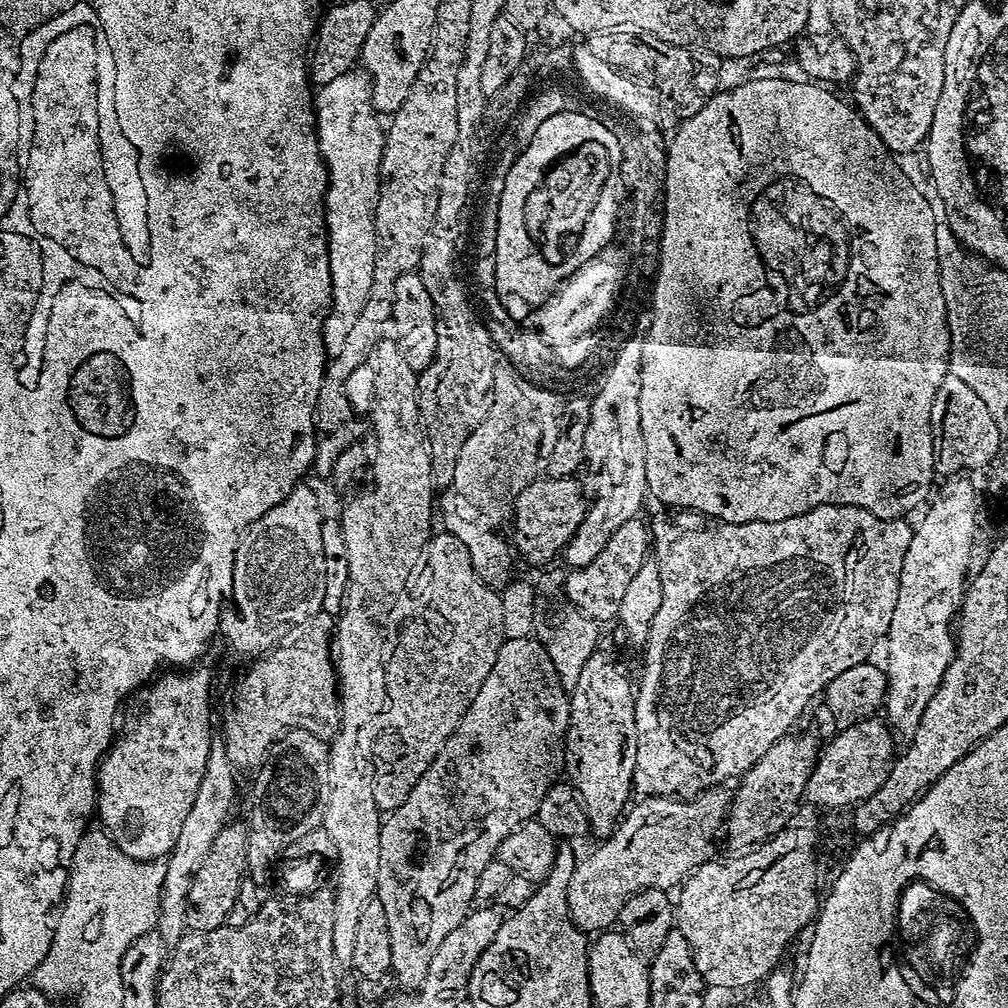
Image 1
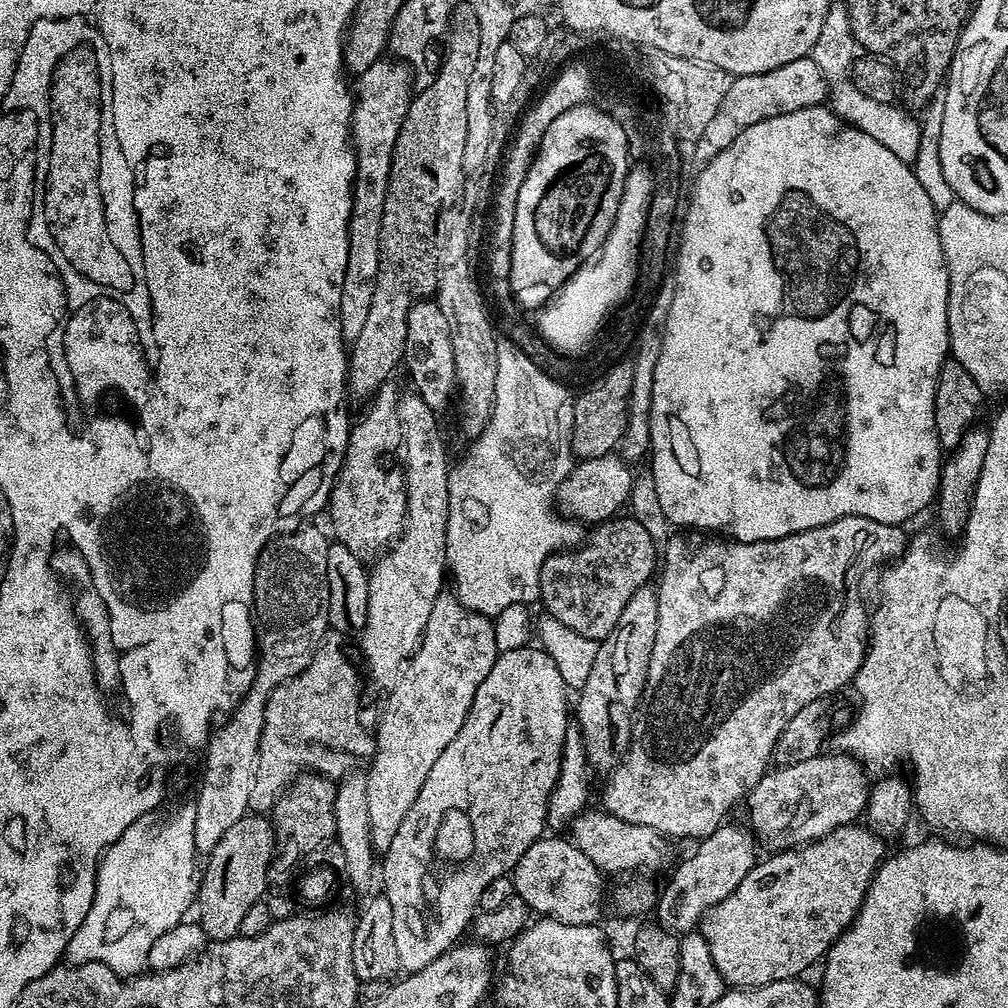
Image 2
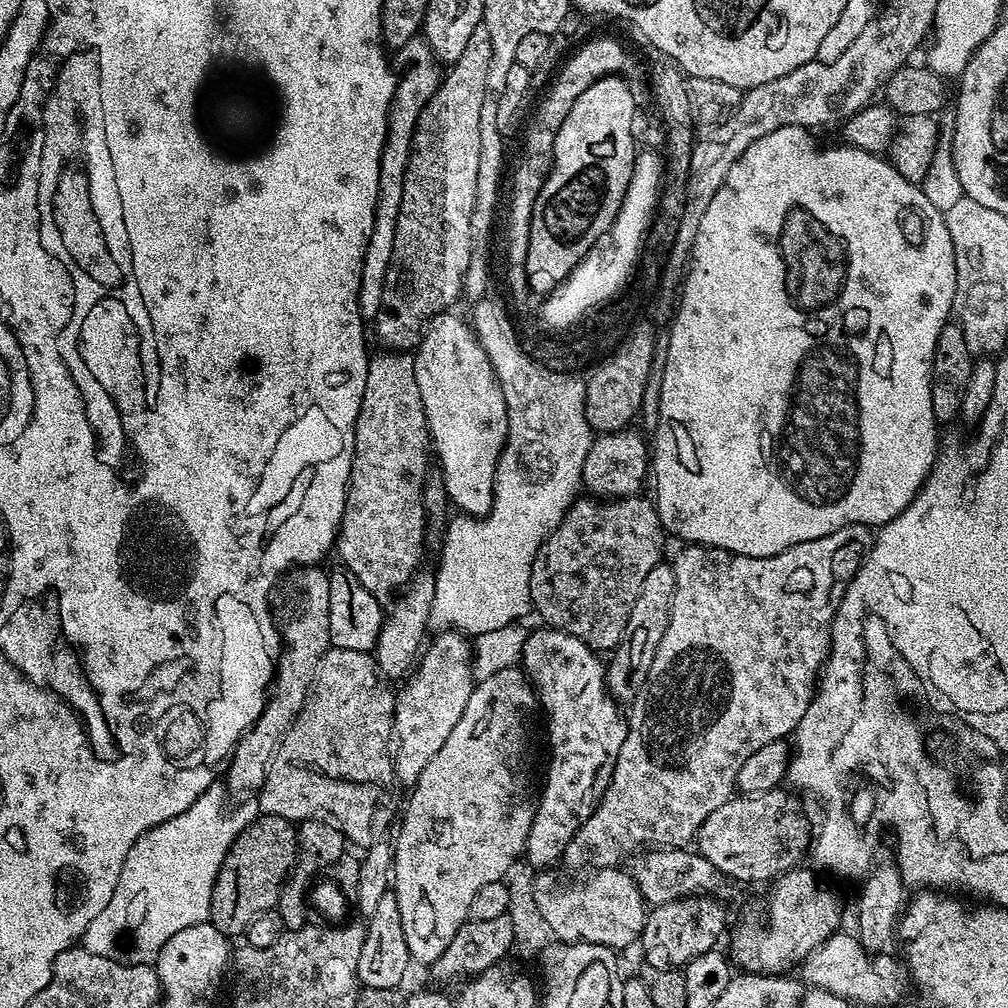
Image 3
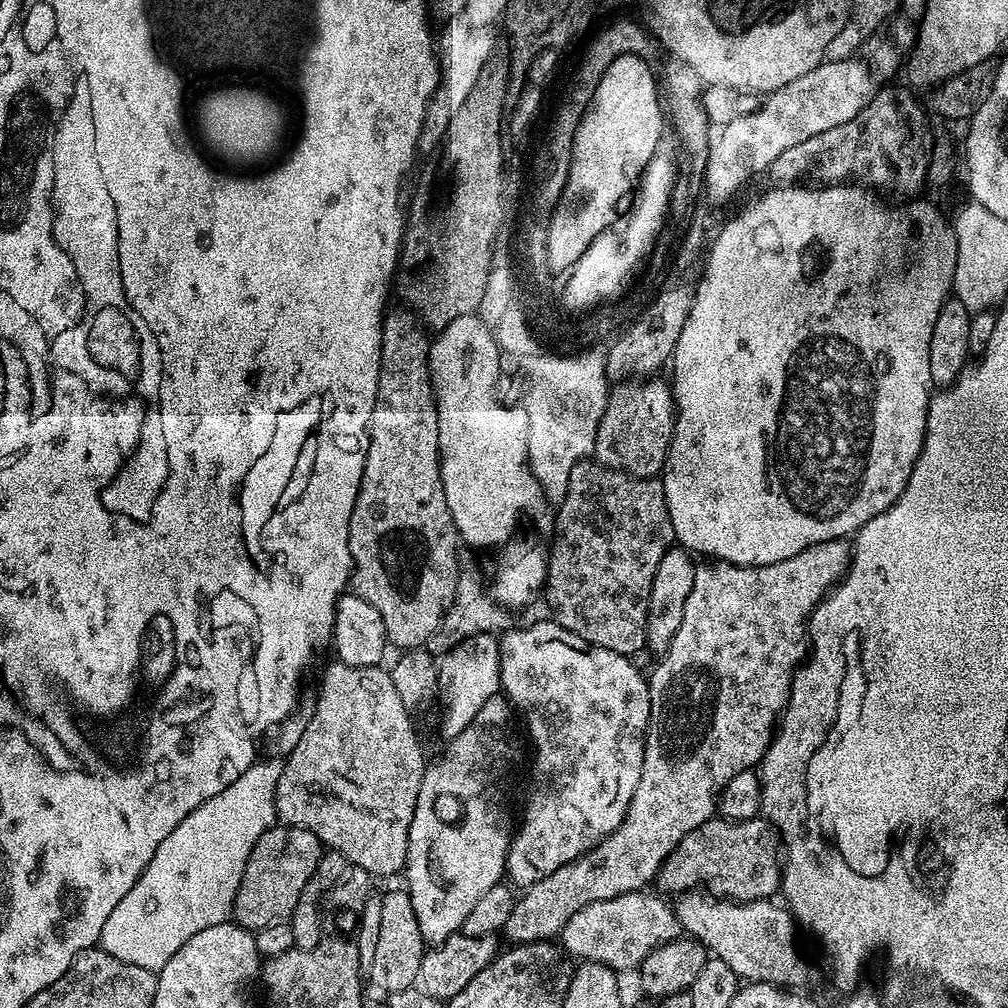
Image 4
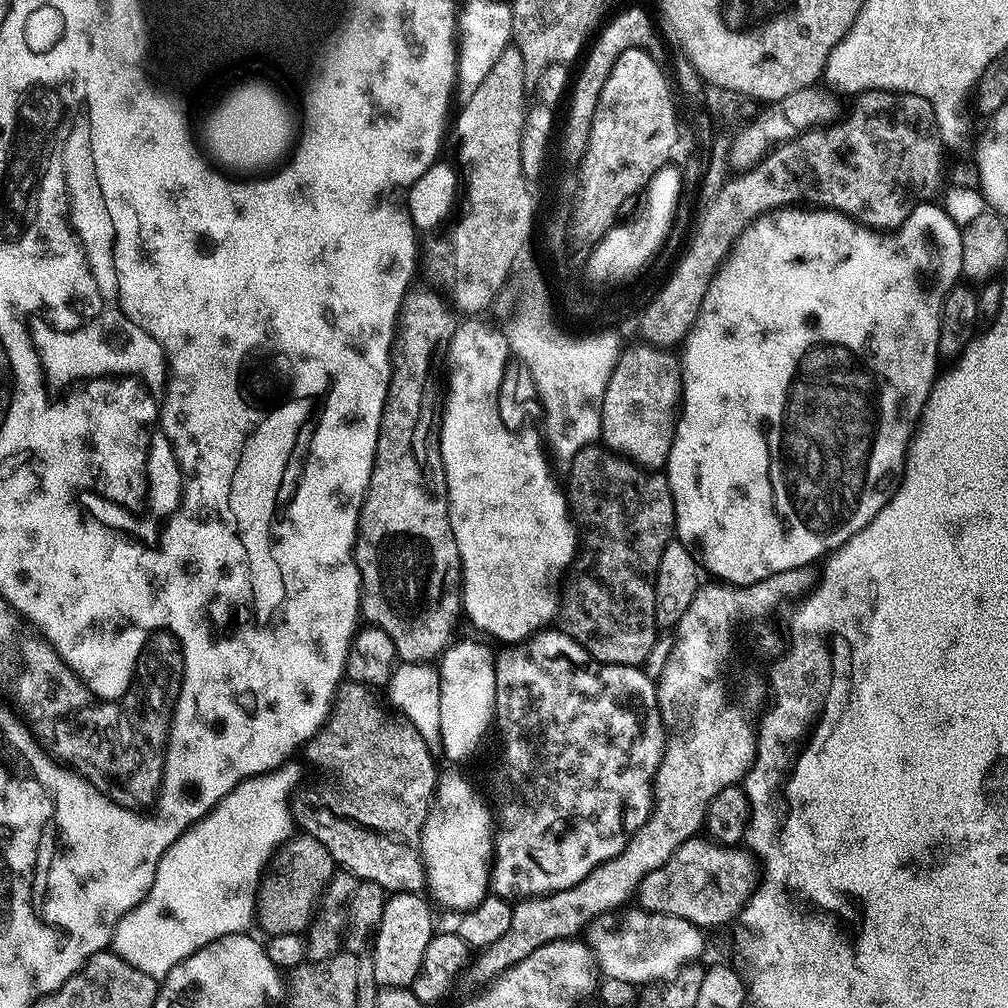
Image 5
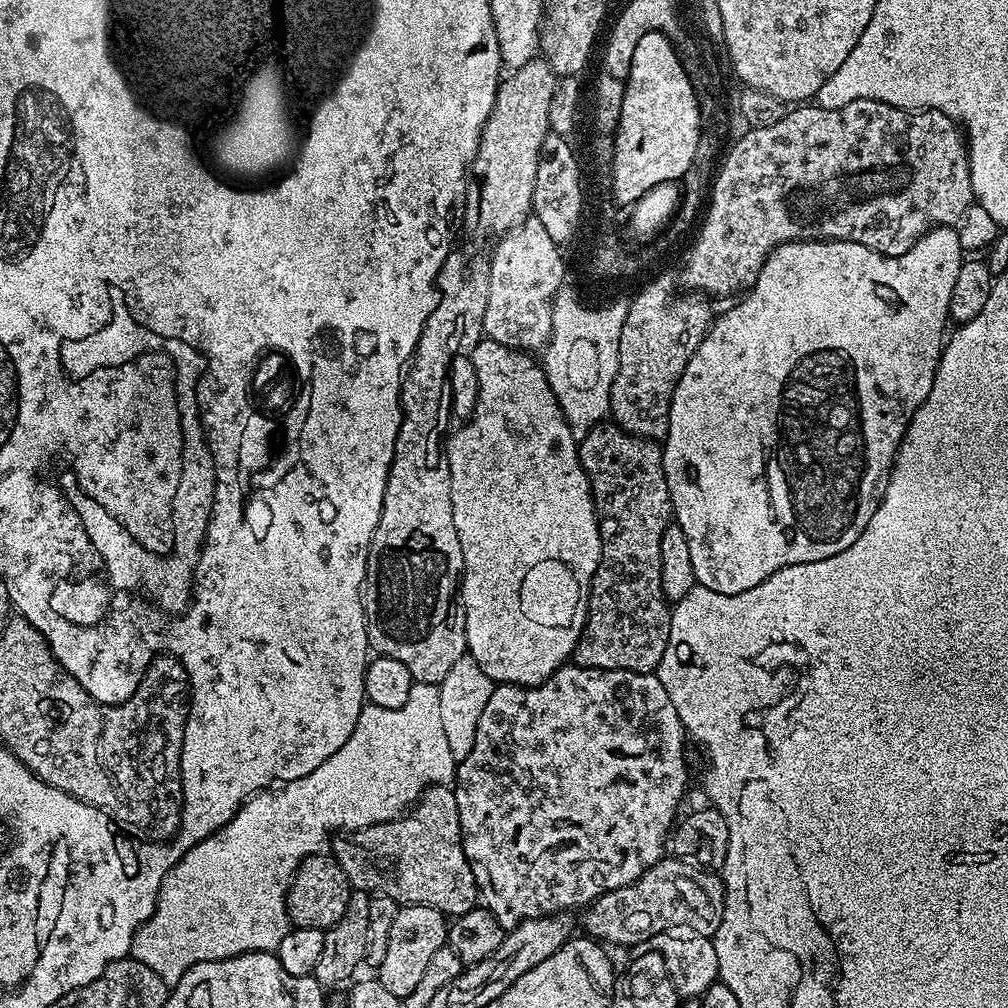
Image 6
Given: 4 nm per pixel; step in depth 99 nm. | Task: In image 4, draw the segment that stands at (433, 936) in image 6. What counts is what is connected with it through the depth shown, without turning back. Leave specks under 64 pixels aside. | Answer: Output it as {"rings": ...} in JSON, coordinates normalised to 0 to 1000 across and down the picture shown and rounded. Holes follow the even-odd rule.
{"rings":[[[404,884],[380,886],[377,889],[379,895],[379,916],[375,923],[375,936],[371,942],[371,955],[363,961],[363,968],[369,971],[373,980],[378,980],[381,986],[398,984],[413,976],[415,958],[419,958],[419,950],[423,943],[423,938],[419,931],[419,923],[415,923],[415,907],[411,907],[411,899],[407,895]]]}

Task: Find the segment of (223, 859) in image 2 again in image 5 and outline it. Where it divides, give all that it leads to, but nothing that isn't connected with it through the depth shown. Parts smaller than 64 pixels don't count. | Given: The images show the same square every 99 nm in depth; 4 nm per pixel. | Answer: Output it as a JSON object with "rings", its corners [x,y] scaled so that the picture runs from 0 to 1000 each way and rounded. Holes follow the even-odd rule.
{"rings":[[[291,827],[274,842],[268,860],[263,864],[252,894],[252,913],[262,927],[275,929],[301,926],[309,918],[319,890],[333,868],[335,858],[327,843],[305,827]]]}

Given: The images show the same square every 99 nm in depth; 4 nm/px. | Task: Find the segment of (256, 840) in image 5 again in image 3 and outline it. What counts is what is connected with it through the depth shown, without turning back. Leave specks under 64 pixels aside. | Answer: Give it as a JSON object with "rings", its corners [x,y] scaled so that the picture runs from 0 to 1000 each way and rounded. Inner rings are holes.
{"rings":[[[221,777],[209,778],[188,802],[181,804],[181,808],[153,819],[129,839],[121,867],[117,867],[117,879],[113,879],[113,887],[109,887],[109,895],[105,895],[105,903],[101,903],[83,924],[82,940],[89,942],[89,946],[101,946],[101,950],[115,950],[120,947],[118,944],[123,944],[121,952],[124,956],[151,956],[161,938],[165,938],[177,923],[185,923],[185,919],[200,917],[207,912],[212,875],[220,855],[238,824],[256,809],[253,797],[226,802],[225,792]]]}

